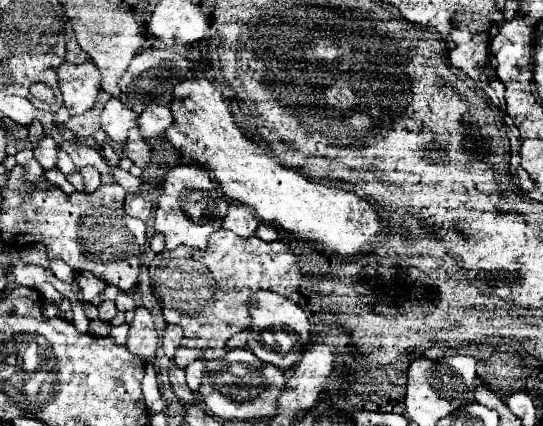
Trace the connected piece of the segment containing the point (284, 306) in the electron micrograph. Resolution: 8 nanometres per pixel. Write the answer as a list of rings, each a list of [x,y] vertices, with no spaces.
[[[257,291],[257,293],[251,297],[249,303],[251,303],[251,307],[249,307],[251,327],[257,329],[257,333],[249,339],[251,351],[253,351],[259,359],[263,359],[263,361],[267,361],[267,359],[277,359],[275,365],[281,367],[281,369],[291,369],[291,367],[295,367],[295,363],[297,363],[299,359],[293,357],[293,353],[289,353],[289,357],[287,357],[287,353],[285,353],[285,359],[283,359],[283,355],[279,355],[277,351],[271,349],[271,353],[275,353],[275,355],[269,355],[269,357],[267,357],[267,343],[263,343],[261,331],[293,331],[293,333],[299,335],[297,341],[299,341],[301,345],[307,345],[307,343],[311,341],[311,331],[309,331],[309,319],[307,319],[305,311],[303,311],[297,303],[293,303],[291,299],[287,299],[287,297],[283,297],[283,295],[275,295],[273,291]]]

